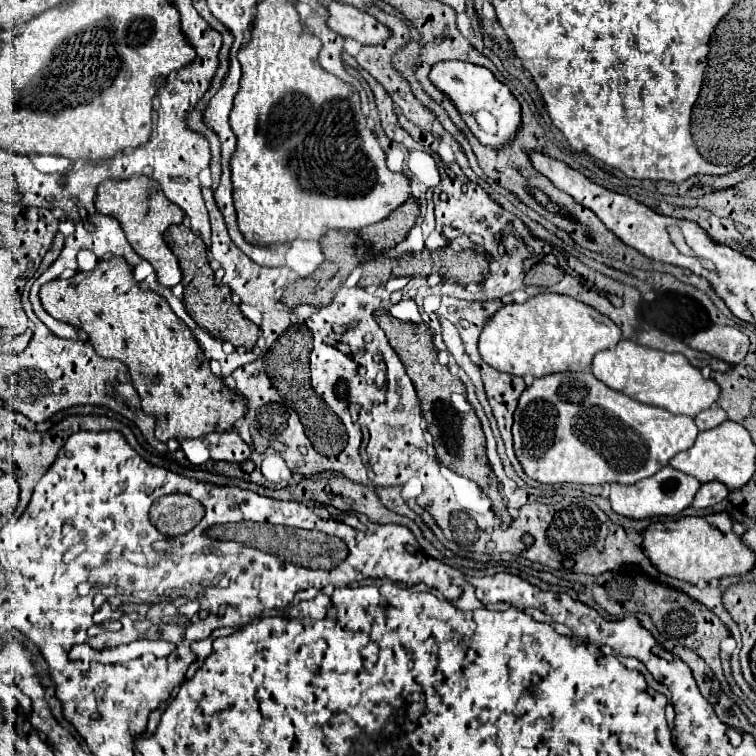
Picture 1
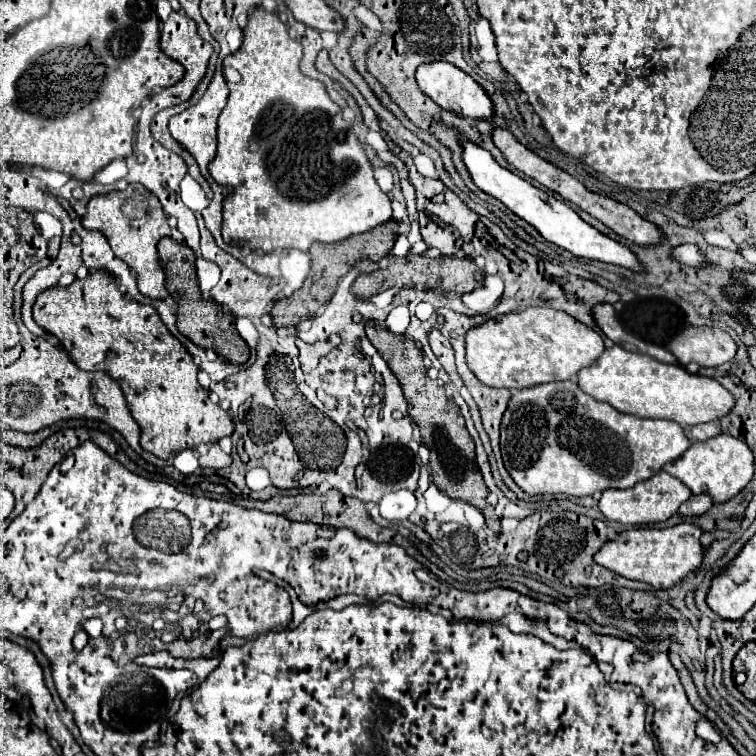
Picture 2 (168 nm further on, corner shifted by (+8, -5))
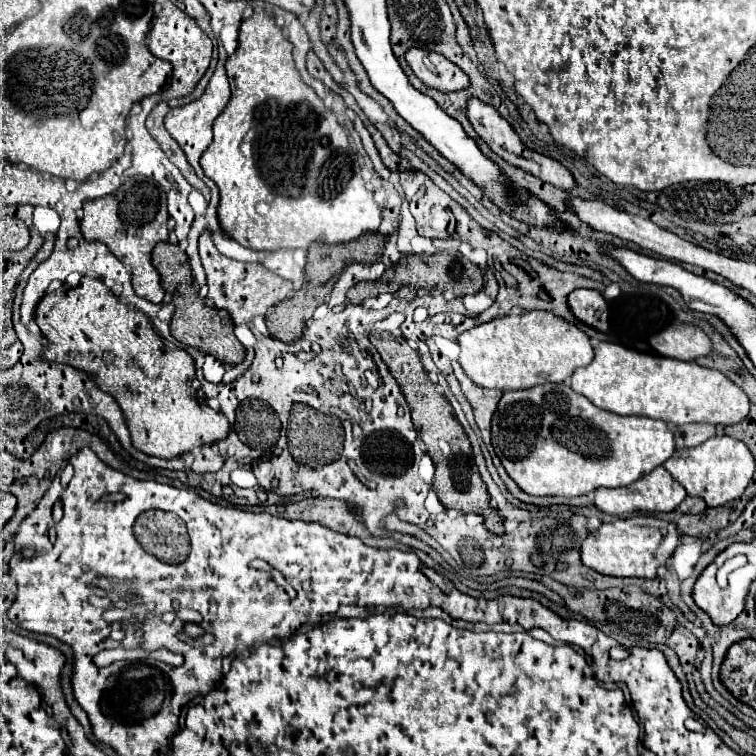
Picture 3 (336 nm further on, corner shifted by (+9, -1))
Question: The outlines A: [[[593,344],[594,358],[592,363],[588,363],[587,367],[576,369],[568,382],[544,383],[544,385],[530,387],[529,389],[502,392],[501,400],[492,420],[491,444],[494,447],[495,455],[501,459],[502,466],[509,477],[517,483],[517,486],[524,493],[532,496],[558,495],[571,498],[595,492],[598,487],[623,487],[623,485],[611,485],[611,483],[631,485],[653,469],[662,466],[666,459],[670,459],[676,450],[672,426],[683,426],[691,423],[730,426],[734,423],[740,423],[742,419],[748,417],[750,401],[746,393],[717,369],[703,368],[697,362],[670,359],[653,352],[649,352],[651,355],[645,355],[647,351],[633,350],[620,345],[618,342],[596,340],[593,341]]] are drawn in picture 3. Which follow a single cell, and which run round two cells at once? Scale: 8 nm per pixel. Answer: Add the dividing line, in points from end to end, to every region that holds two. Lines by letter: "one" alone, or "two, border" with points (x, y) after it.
A: two, border (568, 382), (576, 392), (586, 396), (600, 408), (622, 415), (660, 418), (672, 425)

